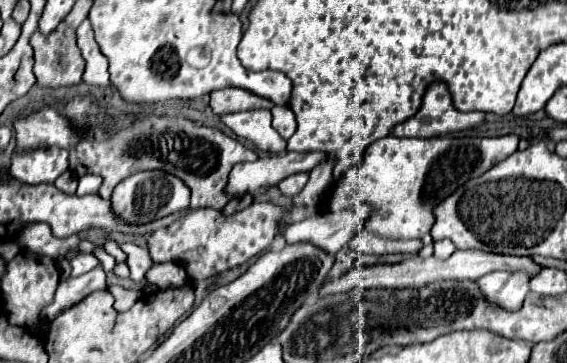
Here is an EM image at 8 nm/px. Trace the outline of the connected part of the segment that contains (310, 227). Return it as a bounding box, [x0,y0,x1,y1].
[285,210,357,254]

